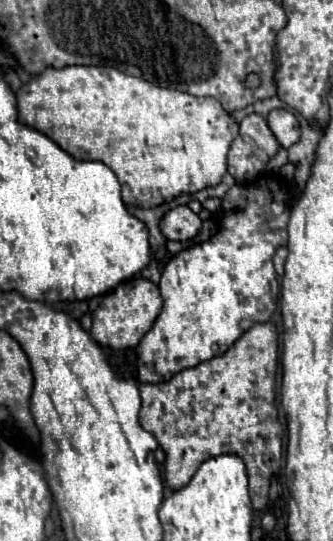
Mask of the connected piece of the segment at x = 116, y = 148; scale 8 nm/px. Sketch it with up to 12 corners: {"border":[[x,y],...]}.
{"border":[[49,67],[19,121],[143,209],[219,185],[239,123],[115,67]]}

